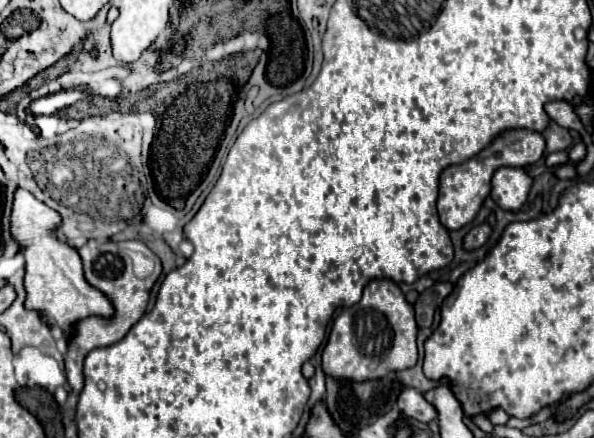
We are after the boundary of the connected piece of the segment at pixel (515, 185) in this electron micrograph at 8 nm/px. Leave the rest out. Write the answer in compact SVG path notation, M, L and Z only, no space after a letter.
M502 167L492 175L490 197L508 211L516 211L528 197L532 177L520 167Z

